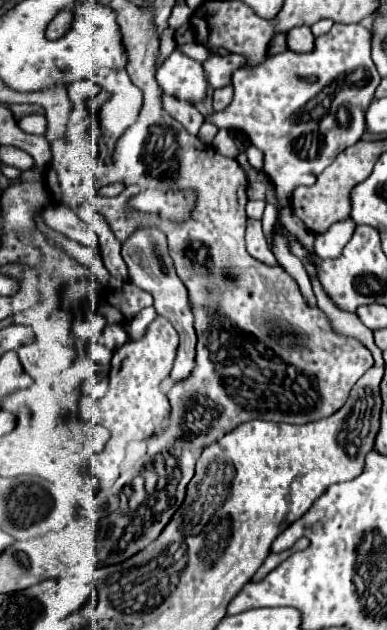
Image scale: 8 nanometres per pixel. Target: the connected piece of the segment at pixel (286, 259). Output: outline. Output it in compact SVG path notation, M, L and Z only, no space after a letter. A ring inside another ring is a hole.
M276 232L276 248L274 248L272 252L274 252L274 256L278 258L278 264L282 264L284 270L286 270L286 272L288 272L288 274L298 282L300 292L302 292L306 304L308 304L310 308L314 308L314 306L316 306L316 296L314 296L314 292L312 292L310 278L308 278L308 274L304 272L302 262L300 262L296 256L290 254L286 240L284 240L278 232Z

